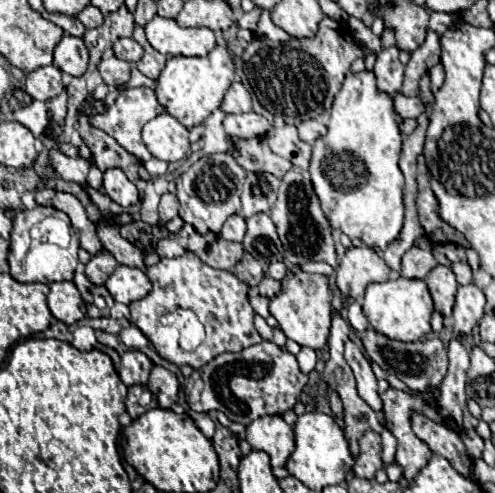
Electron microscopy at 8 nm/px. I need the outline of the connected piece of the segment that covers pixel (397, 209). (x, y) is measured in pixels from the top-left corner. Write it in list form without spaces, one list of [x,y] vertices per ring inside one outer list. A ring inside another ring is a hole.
[[[350,71],[342,83],[342,89],[334,97],[328,133],[316,139],[312,147],[308,171],[330,225],[348,237],[362,239],[368,247],[386,249],[386,245],[394,241],[402,229],[404,175],[398,167],[400,145],[402,135],[398,129],[398,115],[394,111],[392,95],[378,91],[374,71]],[[334,155],[350,155],[352,167],[356,167],[342,169],[346,185],[340,189],[336,189],[328,177],[328,163]]]

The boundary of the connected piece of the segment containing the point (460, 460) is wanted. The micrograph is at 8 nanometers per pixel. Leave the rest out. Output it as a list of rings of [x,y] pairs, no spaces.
[[[416,413],[412,417],[412,429],[422,439],[434,455],[440,455],[450,461],[450,465],[464,477],[470,477],[472,473],[472,457],[468,455],[460,435],[440,423],[434,423],[432,419]]]

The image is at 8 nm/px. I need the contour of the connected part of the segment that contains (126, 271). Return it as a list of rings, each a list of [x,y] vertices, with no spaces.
[[[118,265],[116,271],[108,277],[106,289],[118,303],[132,303],[146,297],[152,291],[152,283],[142,269]]]

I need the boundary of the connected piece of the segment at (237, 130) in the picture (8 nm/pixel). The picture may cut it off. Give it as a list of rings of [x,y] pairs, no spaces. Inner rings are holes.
[[[250,111],[250,113],[240,113],[233,115],[229,113],[224,119],[224,129],[230,137],[238,139],[254,139],[260,137],[262,133],[268,133],[270,123],[266,117]]]

